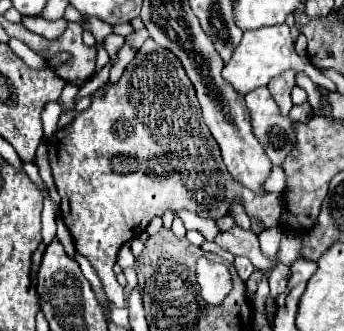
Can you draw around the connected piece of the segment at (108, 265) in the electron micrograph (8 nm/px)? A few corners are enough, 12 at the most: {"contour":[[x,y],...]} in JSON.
{"contour":[[152,38],[48,148],[76,250],[126,308],[118,250],[166,208],[256,234],[280,196],[228,176]]}

